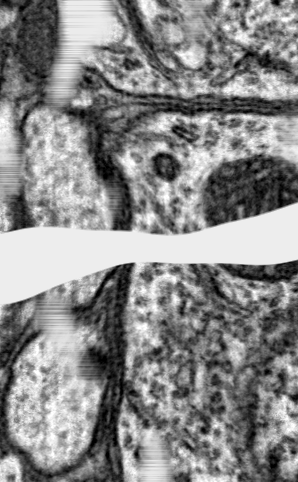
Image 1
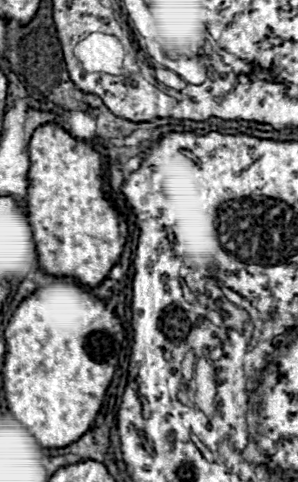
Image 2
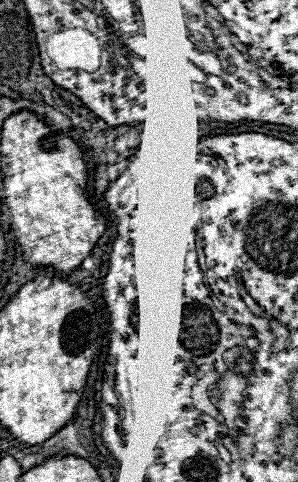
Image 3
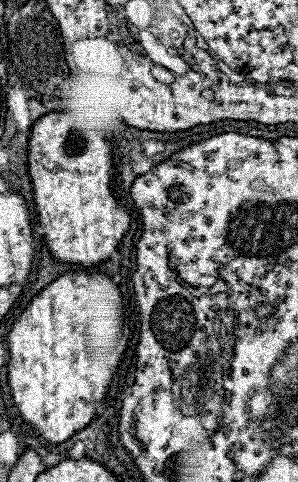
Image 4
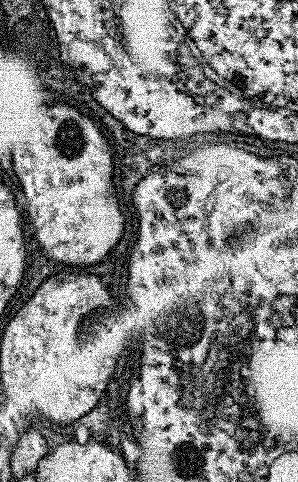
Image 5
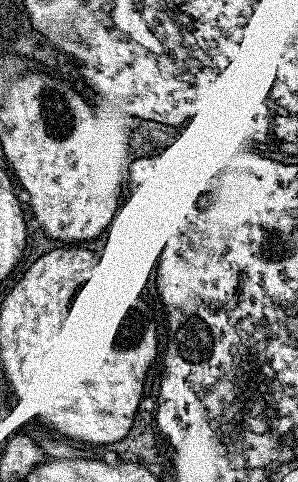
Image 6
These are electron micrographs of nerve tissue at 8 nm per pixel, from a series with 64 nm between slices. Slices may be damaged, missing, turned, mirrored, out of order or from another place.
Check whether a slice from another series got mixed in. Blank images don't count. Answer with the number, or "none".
none

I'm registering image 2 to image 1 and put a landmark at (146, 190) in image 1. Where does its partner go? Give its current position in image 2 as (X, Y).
(152, 214)

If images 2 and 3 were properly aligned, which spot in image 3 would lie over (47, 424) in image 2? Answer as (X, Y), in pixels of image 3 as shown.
(23, 426)

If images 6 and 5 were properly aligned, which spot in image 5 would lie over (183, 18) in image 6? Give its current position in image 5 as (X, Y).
(186, 33)

